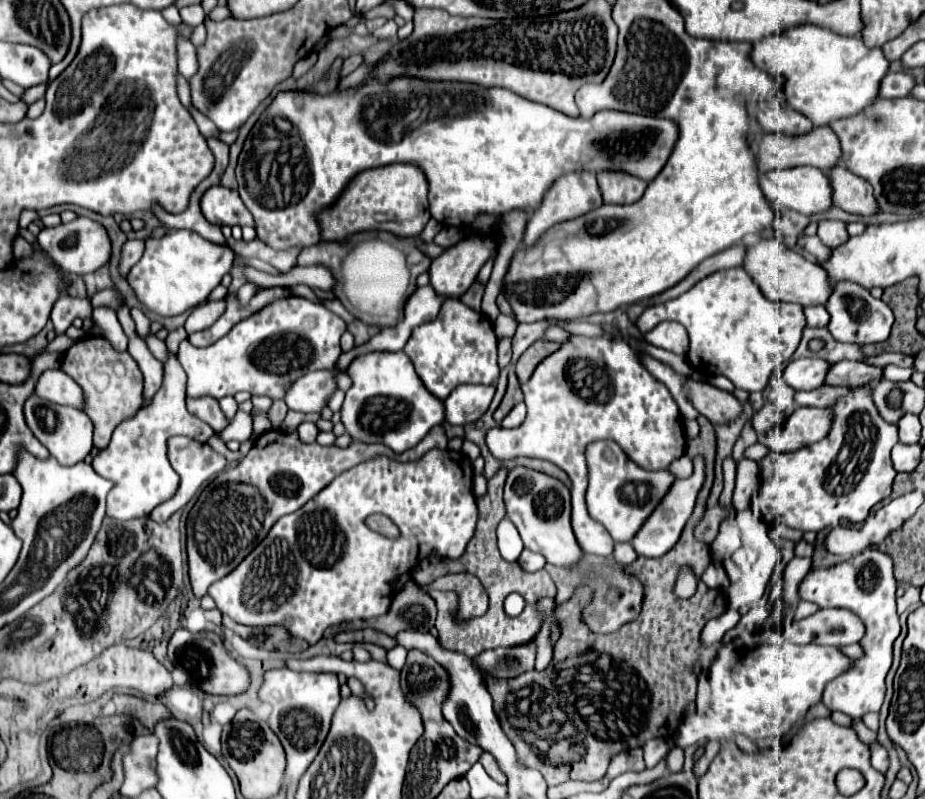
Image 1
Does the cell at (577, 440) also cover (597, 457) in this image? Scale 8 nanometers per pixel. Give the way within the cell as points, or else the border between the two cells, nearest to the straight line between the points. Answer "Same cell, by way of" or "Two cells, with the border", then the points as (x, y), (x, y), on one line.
Two cells, with the border (588, 511), (585, 501), (589, 480), (586, 450), (592, 442), (613, 440), (630, 460), (633, 460), (638, 466), (646, 470), (651, 470)

